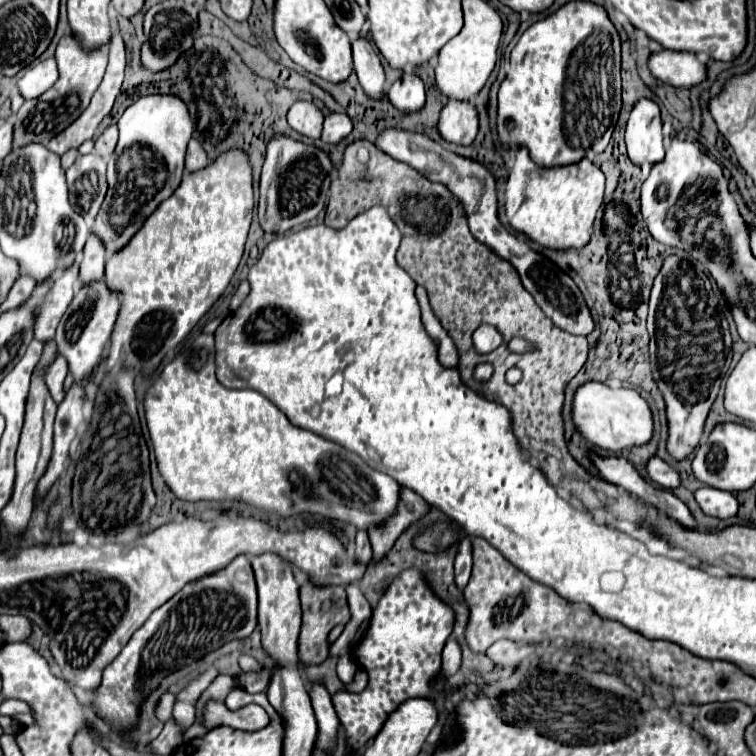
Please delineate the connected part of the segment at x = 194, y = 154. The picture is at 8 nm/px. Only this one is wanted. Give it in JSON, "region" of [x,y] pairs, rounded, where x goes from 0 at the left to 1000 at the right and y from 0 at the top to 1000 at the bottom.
{"region":[[[253,184],[250,194],[247,194],[247,208],[245,208],[245,229],[258,229],[263,224],[271,224],[274,221],[274,205],[266,194],[263,187]]]}

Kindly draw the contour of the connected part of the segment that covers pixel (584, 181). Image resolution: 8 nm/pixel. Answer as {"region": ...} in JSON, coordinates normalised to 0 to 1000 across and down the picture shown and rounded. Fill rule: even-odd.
{"region":[[[684,197],[681,221],[668,250],[665,292],[694,316],[731,332],[771,332],[782,316],[787,282],[798,266],[800,231],[779,210],[761,218],[718,224],[700,210],[697,197]]]}

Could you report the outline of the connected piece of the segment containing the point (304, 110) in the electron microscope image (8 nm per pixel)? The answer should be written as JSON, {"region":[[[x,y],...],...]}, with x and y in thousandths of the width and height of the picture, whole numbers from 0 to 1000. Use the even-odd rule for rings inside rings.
{"region":[[[393,134],[382,149],[380,149],[380,163],[385,165],[388,173],[396,179],[409,181],[411,187],[419,187],[425,181],[425,165],[427,165],[427,149],[419,144],[414,136],[406,134]]]}

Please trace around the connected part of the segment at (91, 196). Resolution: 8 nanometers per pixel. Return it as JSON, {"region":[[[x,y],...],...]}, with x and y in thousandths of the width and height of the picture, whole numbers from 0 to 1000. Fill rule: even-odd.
{"region":[[[118,202],[102,208],[102,213],[86,229],[91,247],[91,269],[115,295],[123,295],[142,253],[139,224],[139,213]]]}

